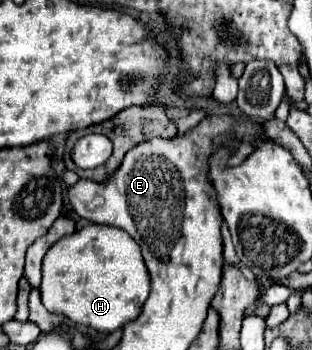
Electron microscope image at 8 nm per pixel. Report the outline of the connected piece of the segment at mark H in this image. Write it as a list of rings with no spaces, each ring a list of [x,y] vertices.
[[[88,224],[82,230],[60,238],[42,262],[42,304],[102,334],[112,334],[140,316],[150,294],[150,276],[140,248],[124,230],[108,224]]]

